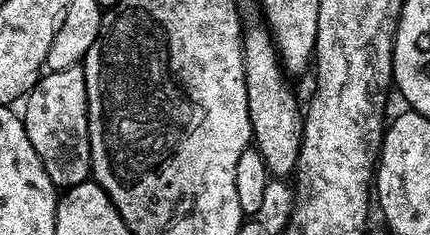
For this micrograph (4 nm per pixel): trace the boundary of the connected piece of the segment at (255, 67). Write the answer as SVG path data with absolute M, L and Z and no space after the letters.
M262 21L248 25L243 31L243 63L245 64L245 96L249 100L249 120L253 146L261 152L267 171L276 179L294 175L303 143L304 111L291 91L288 75L279 61L279 50L270 30Z

